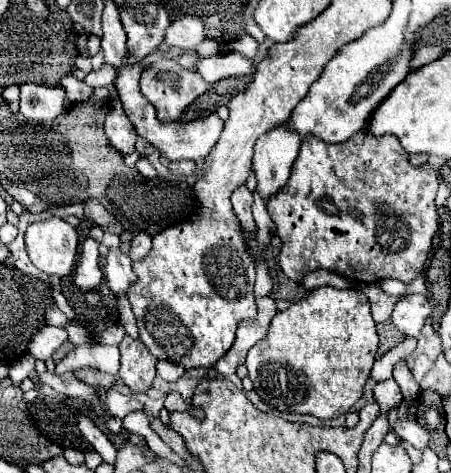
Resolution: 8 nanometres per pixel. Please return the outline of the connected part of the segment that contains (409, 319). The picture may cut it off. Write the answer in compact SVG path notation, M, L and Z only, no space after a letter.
M407 294L403 296L393 310L391 322L405 334L405 336L419 336L425 320L431 314L431 302L421 294Z

